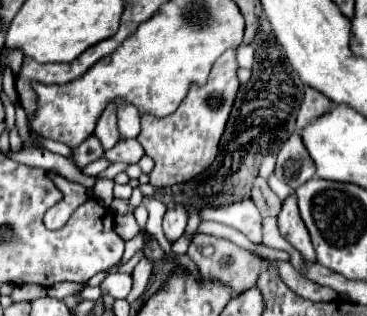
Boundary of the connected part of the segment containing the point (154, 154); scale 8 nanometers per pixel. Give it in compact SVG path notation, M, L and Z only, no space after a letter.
M229 49L215 61L205 85L191 85L177 113L171 113L163 119L149 113L141 115L141 133L137 141L143 145L145 155L155 161L155 167L149 173L151 185L171 187L177 183L185 183L211 167L219 151L219 141L227 125L227 117L231 115L231 105L241 85L237 71L239 65L235 49Z

